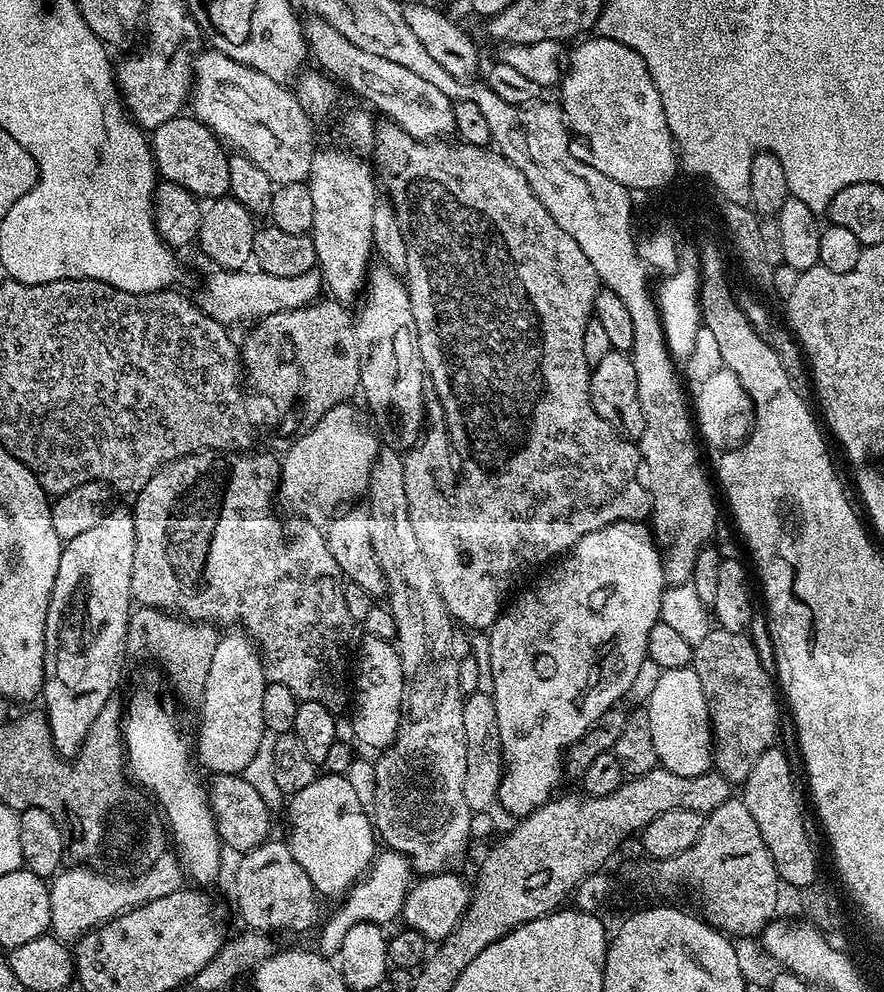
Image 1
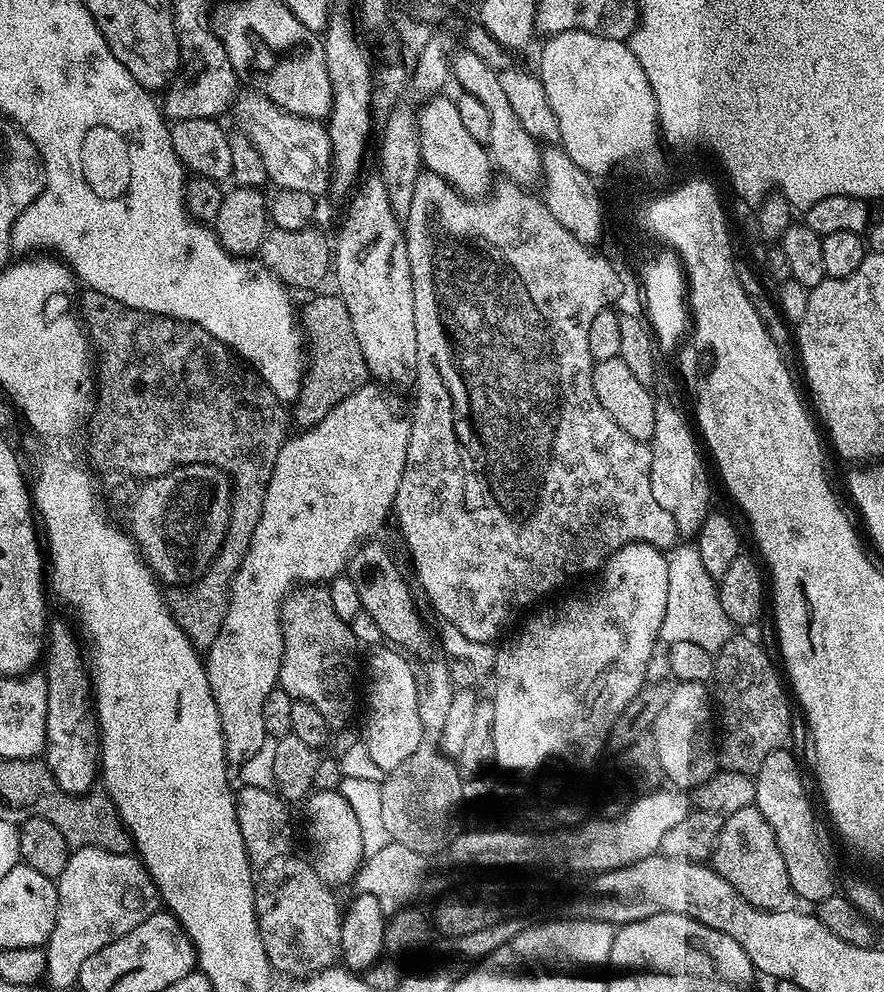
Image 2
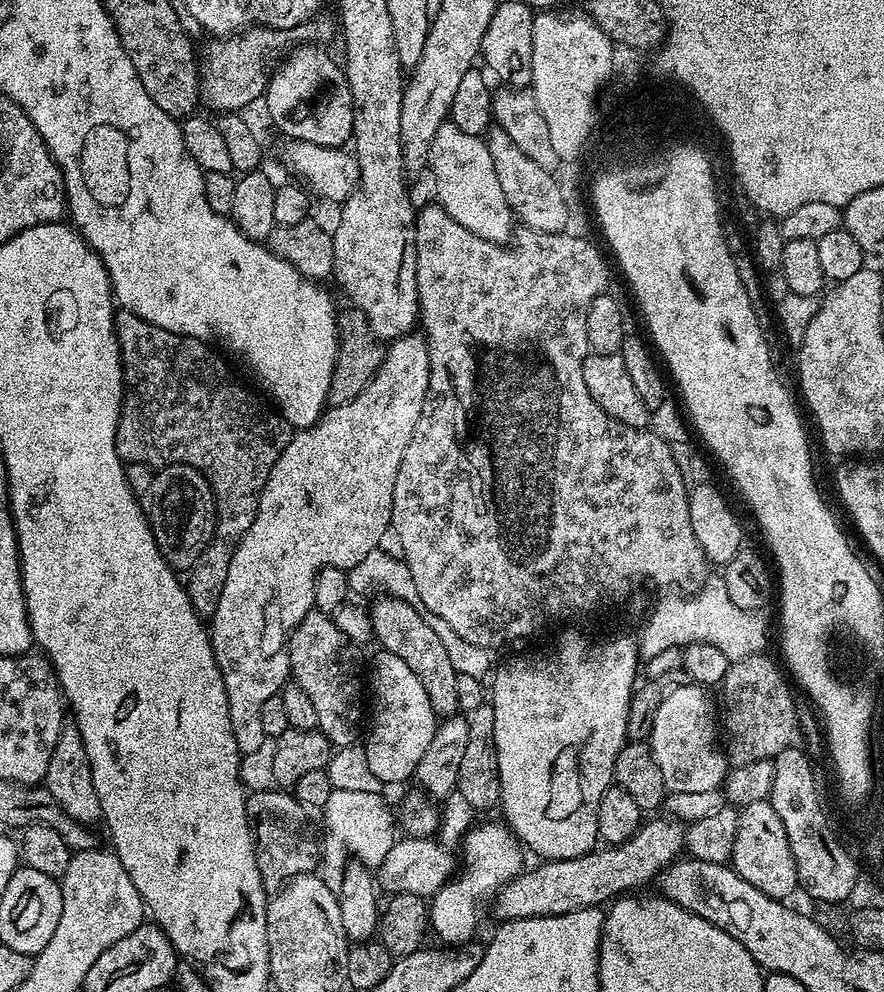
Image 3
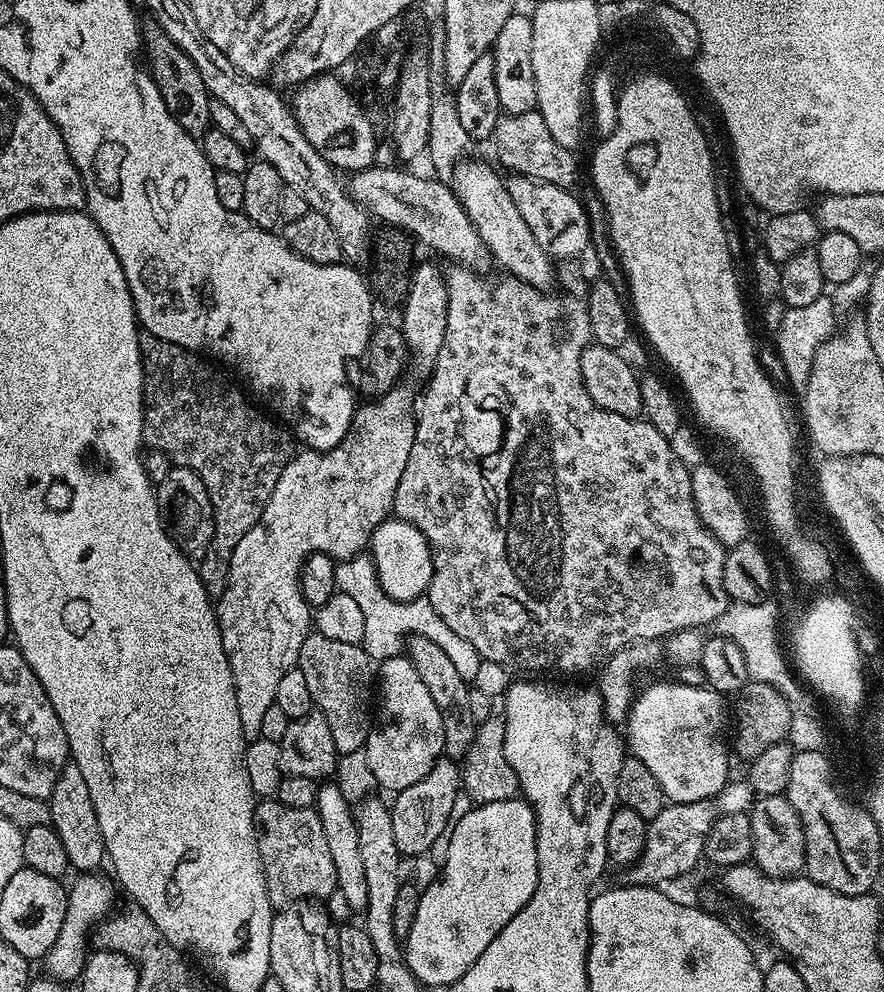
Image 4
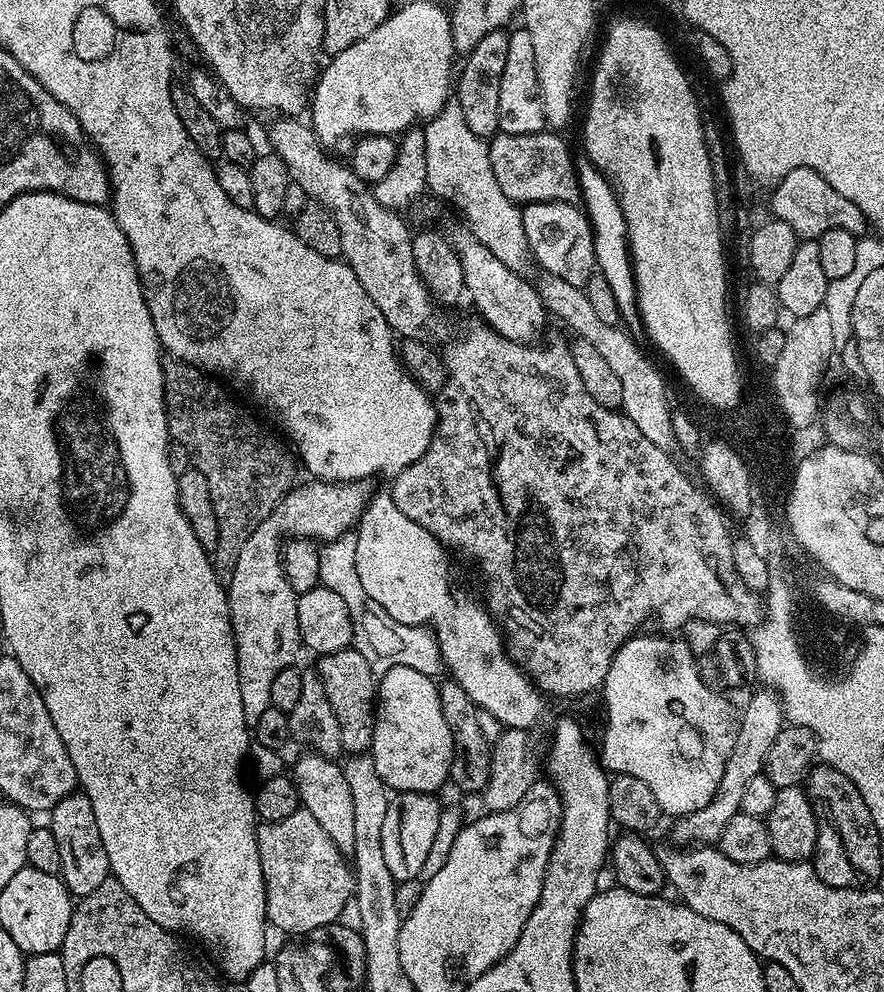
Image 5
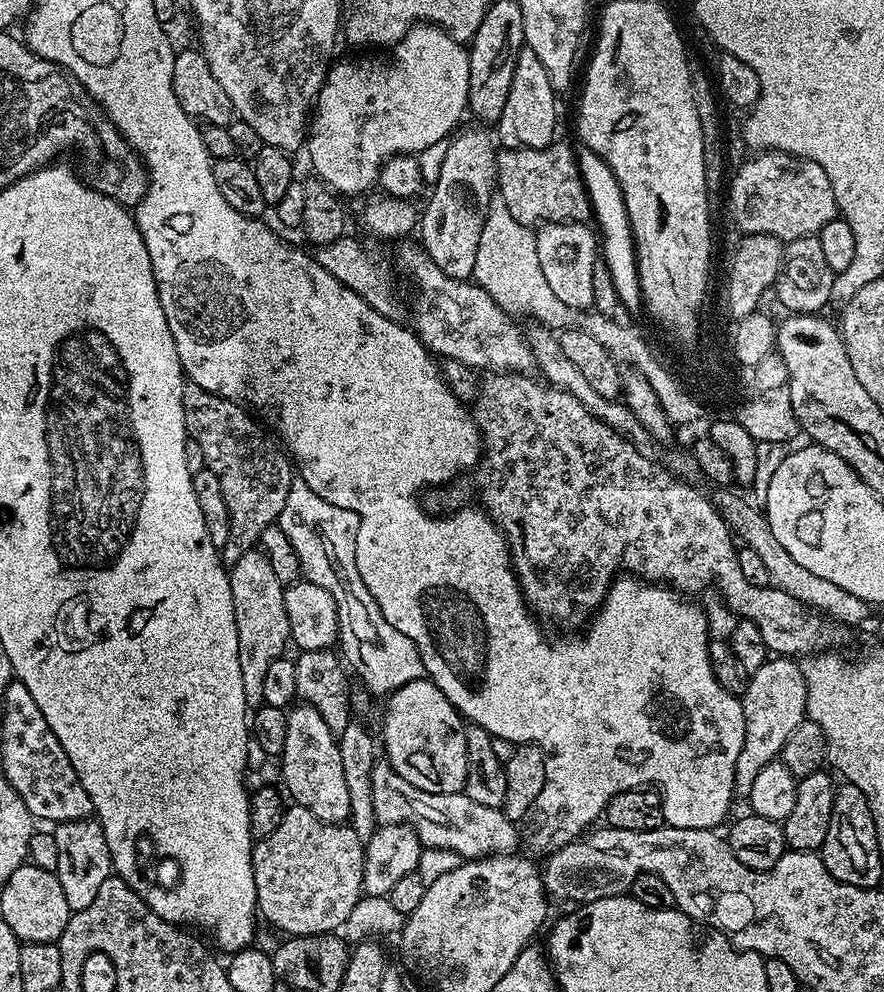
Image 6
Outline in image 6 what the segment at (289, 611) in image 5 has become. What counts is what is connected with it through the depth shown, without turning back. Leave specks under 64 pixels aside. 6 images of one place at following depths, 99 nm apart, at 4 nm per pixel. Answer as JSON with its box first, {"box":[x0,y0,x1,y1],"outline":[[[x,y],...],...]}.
{"box":[228,550,290,710],"outline":[[[260,550],[242,554],[242,558],[231,565],[228,577],[238,626],[238,666],[242,666],[242,690],[246,690],[249,709],[255,710],[264,704],[262,681],[266,678],[266,669],[270,662],[285,655],[284,647],[290,644],[290,622],[287,621],[284,601],[286,588],[280,584],[273,567]]]}

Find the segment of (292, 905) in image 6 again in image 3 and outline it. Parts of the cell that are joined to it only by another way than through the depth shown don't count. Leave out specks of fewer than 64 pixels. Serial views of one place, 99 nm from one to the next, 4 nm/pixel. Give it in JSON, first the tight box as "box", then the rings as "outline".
{"box":[246,790,321,894],"outline":[[[288,790],[248,792],[246,814],[252,825],[252,839],[256,842],[256,861],[265,892],[272,894],[296,876],[317,871],[321,856],[318,832],[308,821],[309,809],[300,804]]]}

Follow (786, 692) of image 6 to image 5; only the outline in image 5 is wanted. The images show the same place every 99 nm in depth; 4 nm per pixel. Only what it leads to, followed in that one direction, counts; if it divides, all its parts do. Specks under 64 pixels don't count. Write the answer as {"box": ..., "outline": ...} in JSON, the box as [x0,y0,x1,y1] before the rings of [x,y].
{"box":[672,690,785,846],"outline":[[[760,690],[748,700],[748,705],[739,713],[740,729],[734,750],[730,750],[730,758],[726,762],[726,770],[722,774],[722,782],[710,800],[702,808],[691,812],[688,816],[679,817],[672,828],[672,836],[680,846],[712,846],[719,841],[722,830],[726,830],[730,818],[741,812],[744,806],[746,785],[750,778],[761,775],[766,762],[766,754],[770,754],[770,748],[774,746],[774,740],[778,738],[781,728],[785,727],[784,706],[780,703],[780,697],[771,690]]]}

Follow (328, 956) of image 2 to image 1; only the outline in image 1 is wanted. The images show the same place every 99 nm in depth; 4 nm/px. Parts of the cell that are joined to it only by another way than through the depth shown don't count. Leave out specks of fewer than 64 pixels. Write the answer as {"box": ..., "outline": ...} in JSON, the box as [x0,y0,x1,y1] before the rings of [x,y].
{"box":[236,838,318,934],"outline":[[[269,838],[262,844],[249,847],[236,868],[236,898],[245,925],[270,927],[273,934],[280,928],[304,932],[316,920],[318,891],[307,872],[298,864],[289,845],[282,839]]]}

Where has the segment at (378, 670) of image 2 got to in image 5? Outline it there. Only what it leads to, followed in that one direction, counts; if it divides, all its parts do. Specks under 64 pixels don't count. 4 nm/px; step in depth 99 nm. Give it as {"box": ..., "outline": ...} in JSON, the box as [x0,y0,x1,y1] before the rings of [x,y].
{"box":[370,665,456,794],"outline":[[[398,665],[379,677],[378,680],[378,699],[376,701],[376,725],[374,726],[374,738],[372,739],[372,747],[370,754],[374,758],[374,770],[378,770],[378,774],[382,778],[382,782],[387,784],[389,789],[396,792],[426,792],[431,794],[439,793],[439,788],[449,783],[452,775],[452,759],[456,753],[454,746],[454,738],[450,734],[450,726],[446,726],[446,717],[442,714],[442,702],[440,701],[440,689],[437,681],[432,681],[433,677],[429,674],[420,672],[419,667]]]}

